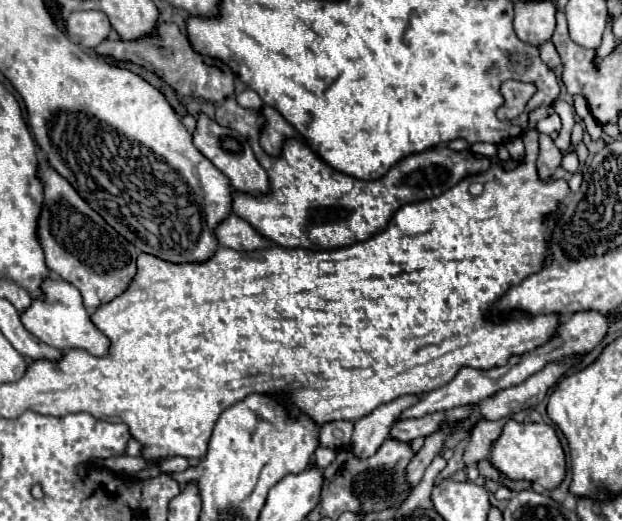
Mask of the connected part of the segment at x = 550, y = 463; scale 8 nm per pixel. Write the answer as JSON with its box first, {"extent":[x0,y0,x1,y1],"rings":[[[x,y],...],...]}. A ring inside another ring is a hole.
{"extent":[491,419,565,491],"rings":[[[513,419],[507,421],[501,437],[491,449],[491,463],[509,479],[527,479],[531,483],[539,483],[547,491],[553,491],[565,479],[565,453],[555,429],[547,423],[517,423]]]}

